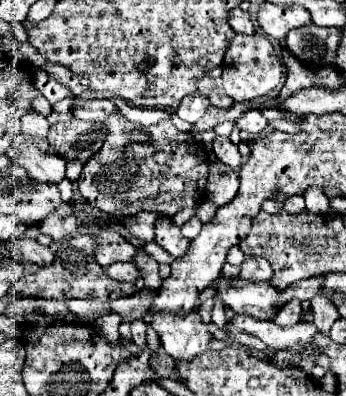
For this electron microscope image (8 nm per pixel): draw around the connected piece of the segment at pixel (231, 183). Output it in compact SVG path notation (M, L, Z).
M222 162L210 164L206 196L216 206L224 206L224 204L232 202L232 198L236 194L238 194L238 174L230 166L224 166Z

